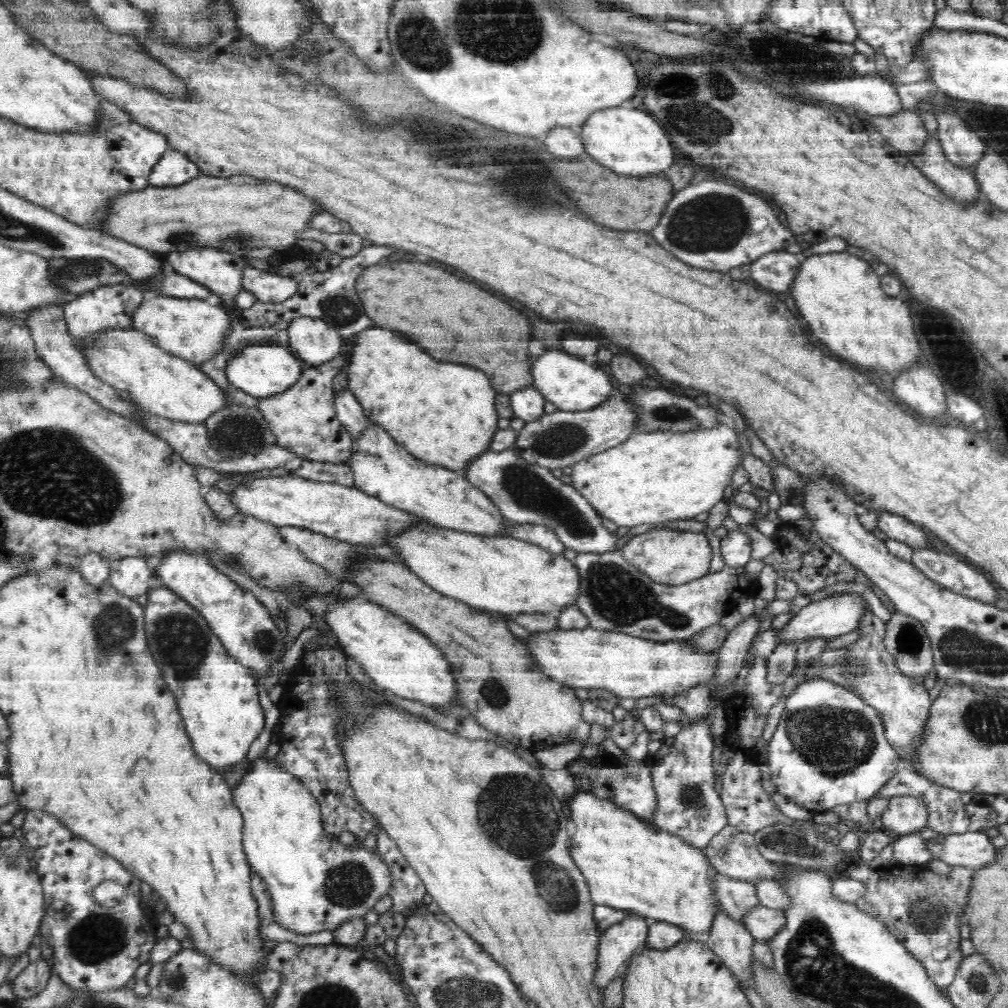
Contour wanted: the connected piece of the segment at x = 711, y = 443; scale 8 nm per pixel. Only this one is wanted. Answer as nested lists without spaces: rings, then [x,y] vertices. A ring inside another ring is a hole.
[[[715,424],[714,427],[701,428],[696,432],[674,432],[674,431],[654,431],[641,432],[640,434],[634,432],[628,440],[617,444],[614,448],[609,448],[600,454],[593,454],[584,460],[580,460],[571,466],[571,479],[576,491],[581,494],[583,498],[595,509],[598,510],[602,517],[610,518],[609,525],[611,527],[635,527],[642,524],[662,524],[672,522],[672,520],[693,519],[701,512],[709,512],[716,504],[723,499],[724,490],[732,480],[732,475],[742,464],[744,454],[740,449],[740,443],[734,429],[724,424]]]

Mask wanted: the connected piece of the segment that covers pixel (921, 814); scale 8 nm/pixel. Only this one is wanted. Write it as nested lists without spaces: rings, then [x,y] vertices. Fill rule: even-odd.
[[[895,796],[889,797],[881,821],[887,832],[907,835],[927,826],[928,817],[928,807],[919,797]]]

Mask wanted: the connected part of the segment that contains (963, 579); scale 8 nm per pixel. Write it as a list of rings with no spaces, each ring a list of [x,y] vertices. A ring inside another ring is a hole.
[[[914,548],[912,565],[916,566],[930,580],[944,588],[992,604],[998,599],[996,588],[975,566],[956,555],[943,554],[934,548]]]

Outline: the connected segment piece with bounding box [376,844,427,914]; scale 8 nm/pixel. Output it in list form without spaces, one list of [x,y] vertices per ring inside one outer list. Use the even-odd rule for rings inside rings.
[[[396,844],[388,848],[378,846],[376,851],[392,873],[392,886],[388,895],[393,900],[394,910],[404,914],[404,910],[410,908],[412,904],[416,904],[417,901],[423,902],[423,896],[427,893],[425,884],[409,865],[404,853],[396,848]]]

